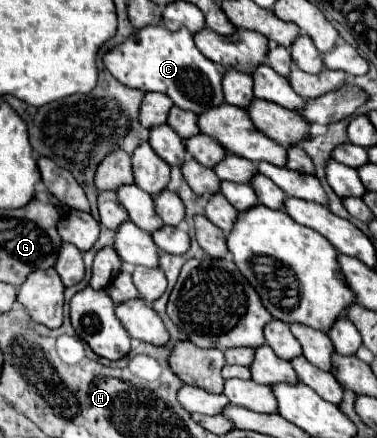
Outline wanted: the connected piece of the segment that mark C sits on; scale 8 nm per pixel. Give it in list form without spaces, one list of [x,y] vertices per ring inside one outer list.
[[[149,25],[143,27],[139,31],[133,31],[123,43],[115,45],[113,49],[109,49],[103,55],[103,63],[107,67],[107,71],[121,81],[123,85],[141,89],[141,91],[159,91],[165,93],[173,99],[173,103],[181,109],[193,111],[195,115],[199,115],[201,111],[215,107],[217,103],[223,101],[223,91],[221,91],[221,67],[213,61],[209,61],[193,43],[193,35],[189,31],[185,31],[185,27],[177,29],[177,31],[169,31],[163,25]]]

